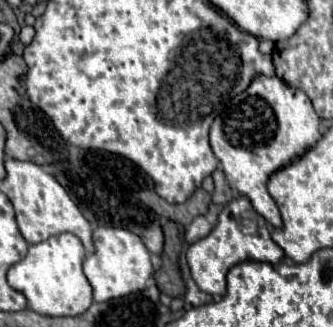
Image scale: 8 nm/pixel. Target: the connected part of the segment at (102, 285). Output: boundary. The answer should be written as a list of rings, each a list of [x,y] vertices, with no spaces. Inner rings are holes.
[[[101,226],[95,228],[93,242],[95,242],[95,252],[85,258],[83,274],[89,280],[95,302],[107,302],[113,298],[145,290],[147,280],[153,276],[153,266],[151,266],[151,254],[139,236],[123,228]]]

